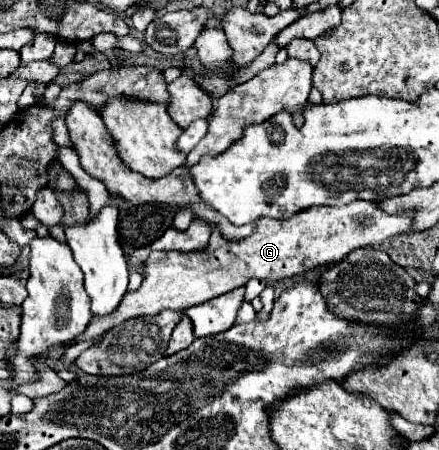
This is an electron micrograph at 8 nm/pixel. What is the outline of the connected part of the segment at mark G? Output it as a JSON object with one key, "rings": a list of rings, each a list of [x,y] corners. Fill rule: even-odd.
{"rings":[[[357,200],[343,208],[317,206],[305,212],[295,212],[289,220],[273,220],[269,216],[263,216],[261,220],[255,220],[253,234],[245,240],[225,240],[225,236],[221,236],[221,230],[215,228],[211,232],[207,248],[203,250],[151,252],[147,262],[143,264],[145,278],[139,290],[127,292],[117,306],[117,312],[101,316],[101,320],[91,320],[85,332],[77,338],[77,342],[99,338],[107,330],[129,318],[139,318],[147,314],[153,316],[161,310],[183,312],[195,304],[203,304],[215,296],[245,286],[251,278],[285,280],[297,274],[305,274],[313,268],[335,264],[355,248],[381,244],[387,238],[411,232],[415,214],[417,210],[385,214],[379,202]]]}

